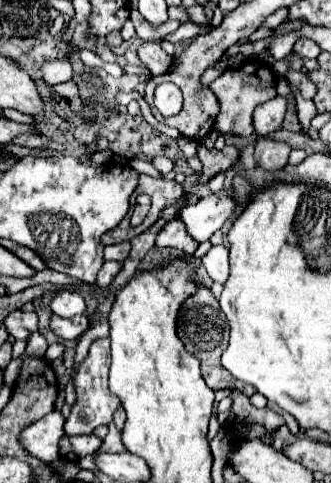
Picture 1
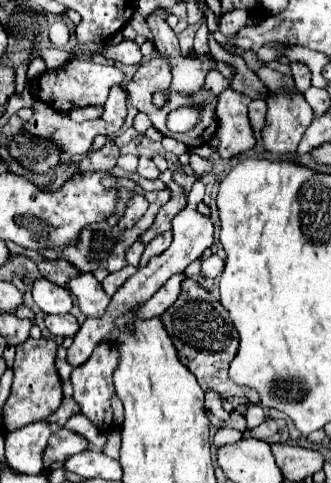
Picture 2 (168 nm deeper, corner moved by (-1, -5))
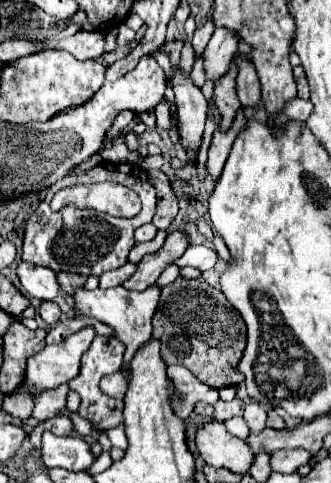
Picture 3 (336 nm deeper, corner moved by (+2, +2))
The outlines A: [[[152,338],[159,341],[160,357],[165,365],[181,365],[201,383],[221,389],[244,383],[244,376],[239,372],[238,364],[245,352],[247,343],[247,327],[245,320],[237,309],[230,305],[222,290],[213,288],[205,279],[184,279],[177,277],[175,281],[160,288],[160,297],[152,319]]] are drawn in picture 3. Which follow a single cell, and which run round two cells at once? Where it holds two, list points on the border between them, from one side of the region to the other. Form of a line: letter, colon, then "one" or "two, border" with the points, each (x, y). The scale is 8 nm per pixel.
A: one

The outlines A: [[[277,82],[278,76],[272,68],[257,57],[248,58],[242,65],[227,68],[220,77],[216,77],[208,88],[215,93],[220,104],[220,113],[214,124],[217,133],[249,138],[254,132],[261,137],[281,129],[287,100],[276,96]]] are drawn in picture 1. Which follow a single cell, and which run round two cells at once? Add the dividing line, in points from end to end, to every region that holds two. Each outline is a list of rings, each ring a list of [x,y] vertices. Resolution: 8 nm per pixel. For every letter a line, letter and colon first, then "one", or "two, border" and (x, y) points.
A: two, border (275, 97), (261, 102), (252, 111), (251, 126), (254, 131)

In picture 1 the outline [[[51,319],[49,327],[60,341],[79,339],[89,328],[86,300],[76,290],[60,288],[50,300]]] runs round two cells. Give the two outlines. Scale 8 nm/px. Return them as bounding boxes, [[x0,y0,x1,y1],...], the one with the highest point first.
[[49,288,86,318],[49,314,90,342]]

